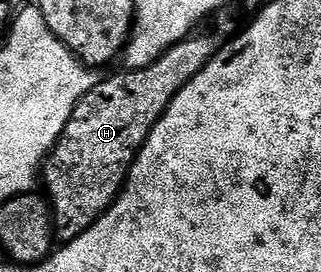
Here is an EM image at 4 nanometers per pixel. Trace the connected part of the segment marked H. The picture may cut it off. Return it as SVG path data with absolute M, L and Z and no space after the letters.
M191 35L174 44L167 53L162 54L146 69L130 69L125 71L126 73L118 73L115 77L108 78L107 81L99 80L92 87L92 91L88 91L84 99L80 99L80 103L72 111L64 131L44 162L44 185L46 181L44 193L52 210L59 242L65 243L76 239L104 216L106 210L114 204L118 194L122 192L126 176L130 174L132 163L137 159L138 152L148 139L152 127L156 127L156 123L164 115L164 111L176 94L212 60L216 44L214 45L210 37L198 36Z

